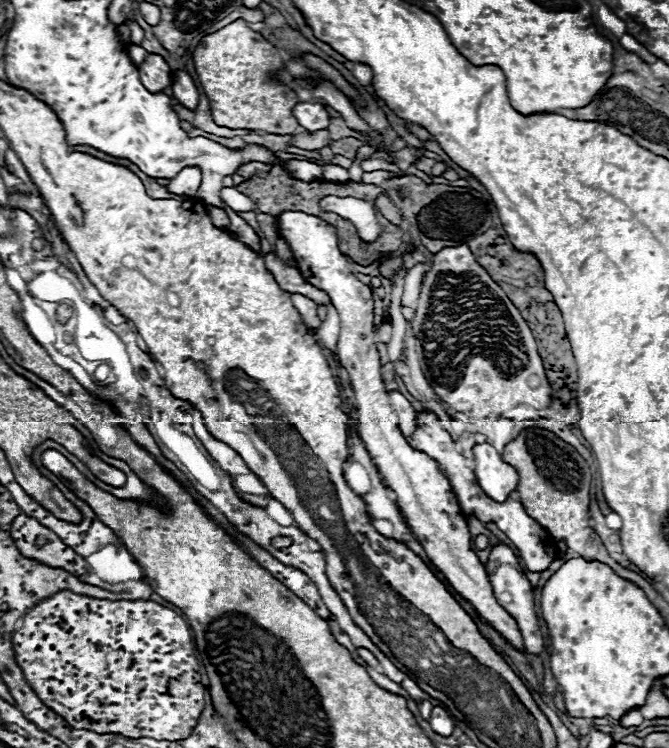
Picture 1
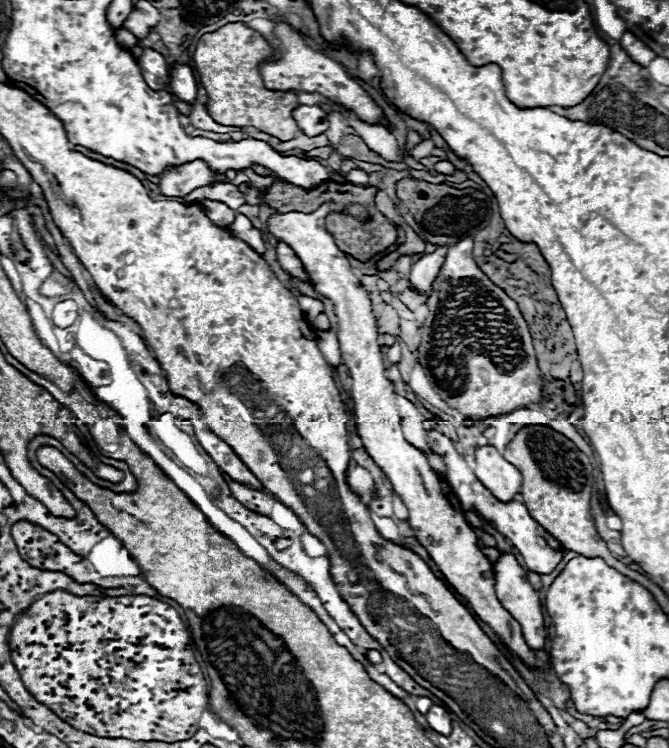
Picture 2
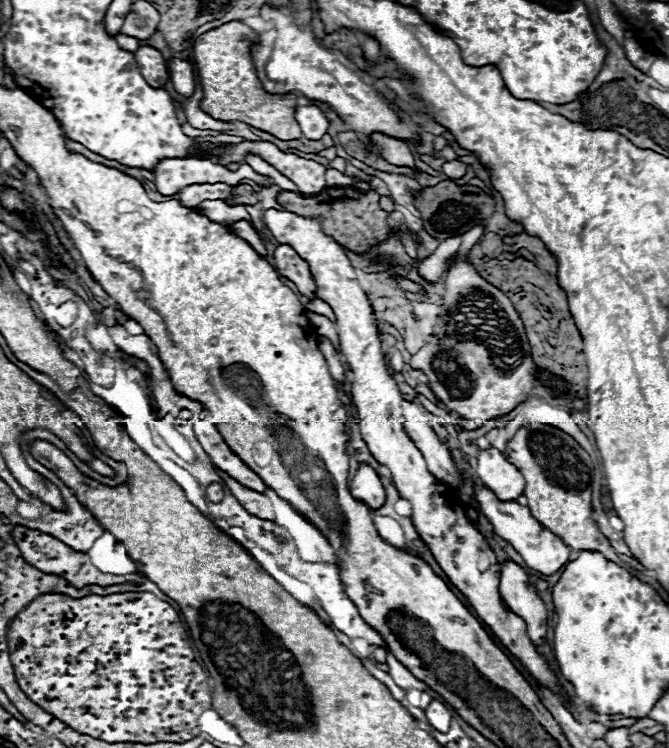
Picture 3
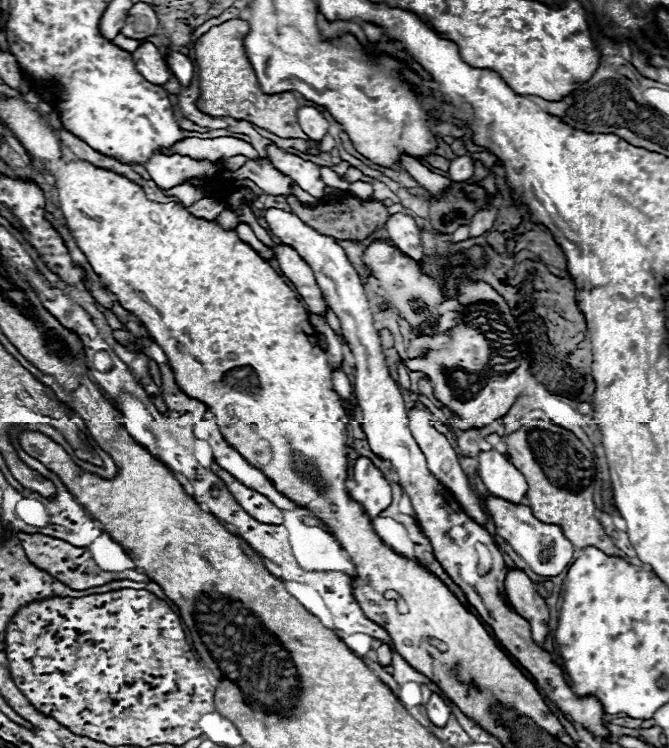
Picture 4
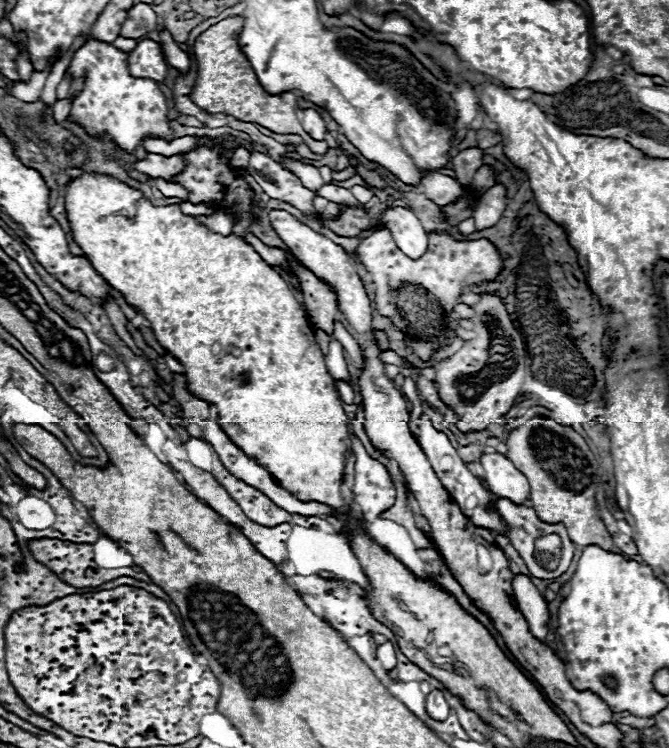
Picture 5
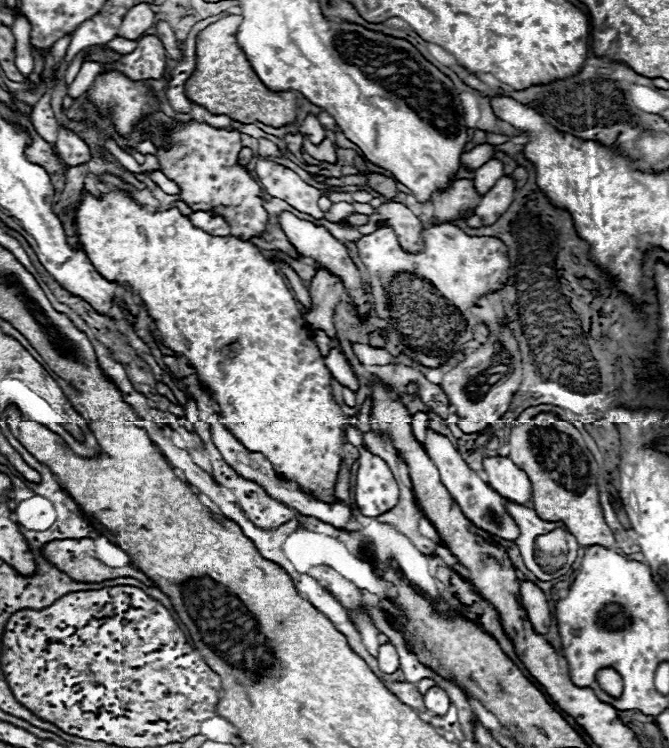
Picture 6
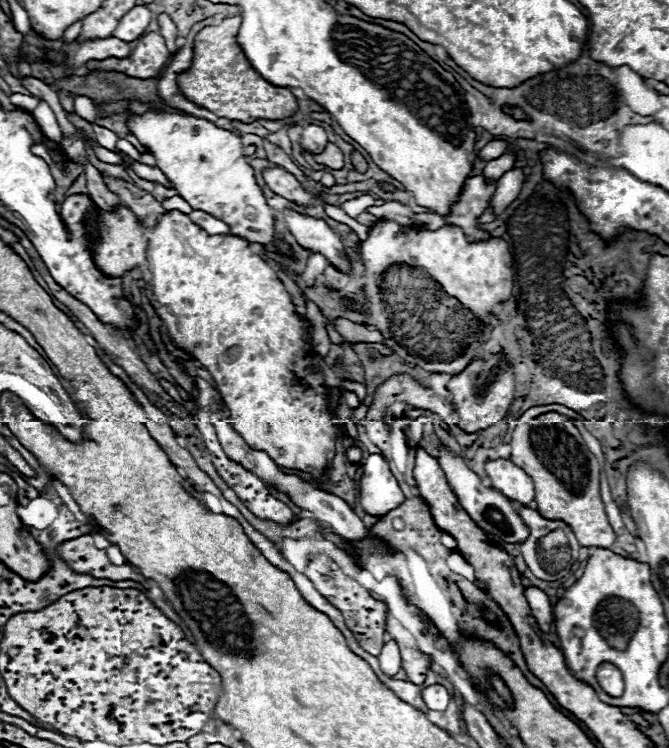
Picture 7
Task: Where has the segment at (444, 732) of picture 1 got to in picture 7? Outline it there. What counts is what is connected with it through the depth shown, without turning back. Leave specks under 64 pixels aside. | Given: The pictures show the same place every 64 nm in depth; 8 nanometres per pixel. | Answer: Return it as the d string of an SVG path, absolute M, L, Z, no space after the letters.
M432 684L432 686L422 688L422 698L424 698L424 702L430 710L440 710L442 712L442 710L446 710L452 696L442 684Z

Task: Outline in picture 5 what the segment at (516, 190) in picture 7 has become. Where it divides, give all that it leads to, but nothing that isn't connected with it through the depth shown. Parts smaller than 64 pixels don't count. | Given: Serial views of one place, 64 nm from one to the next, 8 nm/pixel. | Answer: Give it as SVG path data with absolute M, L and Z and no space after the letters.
M496 184L478 198L476 210L474 210L476 230L490 228L500 220L502 212L506 210L506 192L508 190L504 184Z

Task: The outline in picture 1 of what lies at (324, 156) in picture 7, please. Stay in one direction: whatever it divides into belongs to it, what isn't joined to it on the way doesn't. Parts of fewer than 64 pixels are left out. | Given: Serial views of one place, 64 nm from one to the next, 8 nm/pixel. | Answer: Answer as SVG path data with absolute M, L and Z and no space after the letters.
M236 20L228 26L224 26L218 32L206 34L200 44L194 50L194 66L196 66L196 74L198 80L210 100L210 112L212 118L218 126L228 126L228 128L246 128L246 130L264 130L268 134L294 134L300 130L296 118L292 116L292 108L298 104L296 92L286 86L286 84L278 84L272 80L272 86L268 84L268 74L274 70L280 70L284 66L282 56L278 54L278 50L266 42L262 38L262 34L254 32L248 28L248 24L244 20Z

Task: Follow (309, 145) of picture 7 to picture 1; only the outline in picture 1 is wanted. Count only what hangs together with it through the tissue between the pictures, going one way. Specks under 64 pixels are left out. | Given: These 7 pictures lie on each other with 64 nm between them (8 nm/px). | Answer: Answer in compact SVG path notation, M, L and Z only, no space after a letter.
M298 102L292 110L294 118L298 120L298 124L308 130L308 132L316 132L316 130L326 130L328 128L328 112L324 104L308 104L308 102Z

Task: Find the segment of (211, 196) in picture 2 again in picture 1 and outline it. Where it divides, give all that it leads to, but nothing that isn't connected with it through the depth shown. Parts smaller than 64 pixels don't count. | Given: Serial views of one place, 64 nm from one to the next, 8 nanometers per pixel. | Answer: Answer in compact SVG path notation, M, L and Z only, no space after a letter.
M234 186L232 188L222 188L220 198L224 200L226 206L230 206L234 212L244 212L244 210L258 210L258 206L242 192L238 192Z

